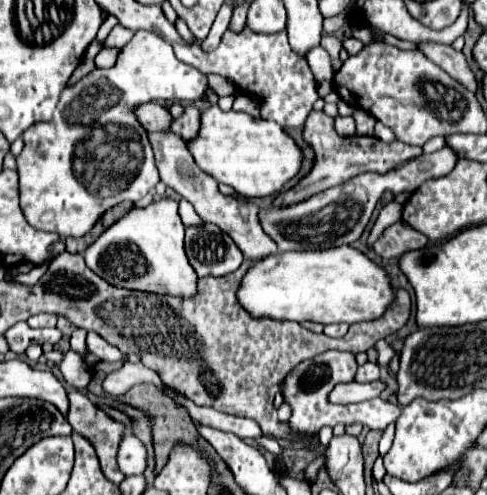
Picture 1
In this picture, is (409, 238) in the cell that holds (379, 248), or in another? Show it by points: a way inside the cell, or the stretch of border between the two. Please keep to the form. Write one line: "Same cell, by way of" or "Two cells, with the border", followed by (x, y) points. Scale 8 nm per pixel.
Same cell, by way of (393, 238)

